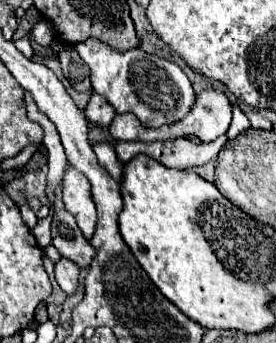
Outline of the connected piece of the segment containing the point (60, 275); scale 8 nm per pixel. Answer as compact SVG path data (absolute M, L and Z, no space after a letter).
M61 258L61 262L55 264L55 280L63 288L65 294L75 294L79 284L79 266L75 266L71 260Z

